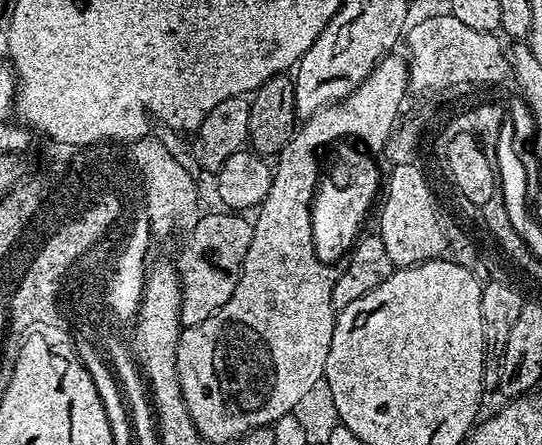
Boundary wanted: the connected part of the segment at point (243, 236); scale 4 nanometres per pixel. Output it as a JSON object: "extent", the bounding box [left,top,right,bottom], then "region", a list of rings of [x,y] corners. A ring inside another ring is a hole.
{"extent":[178,212,252,327],"region":[[[220,212],[224,214],[205,213],[197,226],[187,231],[188,243],[180,254],[178,273],[180,275],[181,327],[202,324],[218,308],[230,300],[234,288],[240,279],[240,269],[246,260],[246,248],[250,248],[252,239],[252,222],[240,212]]]}

